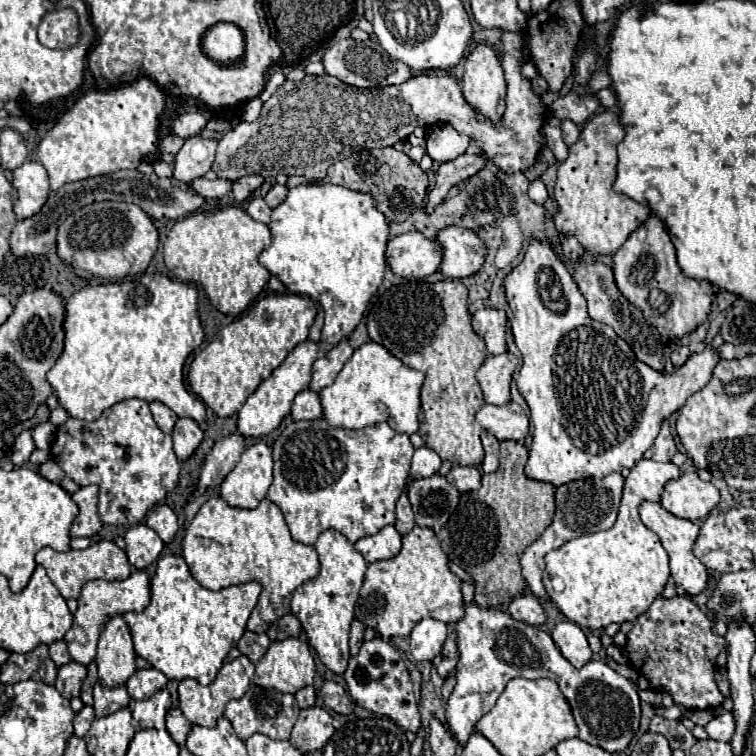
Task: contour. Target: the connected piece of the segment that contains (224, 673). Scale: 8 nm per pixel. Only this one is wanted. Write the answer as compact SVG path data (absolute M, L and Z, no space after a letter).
M239 656L233 662L223 664L223 668L219 670L215 682L211 682L209 686L201 686L197 680L191 680L191 678L181 680L179 682L179 708L191 724L211 728L217 722L217 718L223 716L227 702L233 700L233 698L241 698L247 692L247 688L251 686L253 676L255 676L255 664L247 656Z

